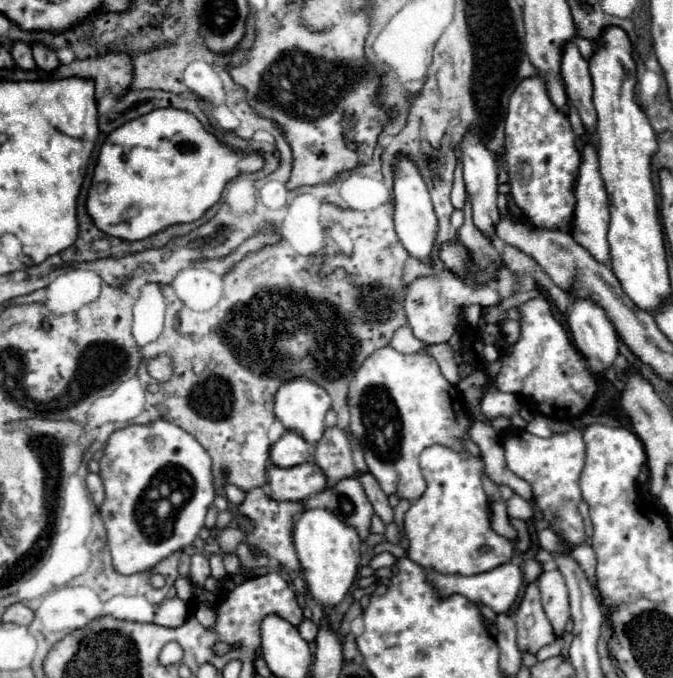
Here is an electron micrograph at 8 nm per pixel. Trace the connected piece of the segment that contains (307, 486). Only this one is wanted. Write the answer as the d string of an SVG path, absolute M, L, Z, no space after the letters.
M269 464L269 490L273 500L307 500L325 488L325 476L315 464L299 464L295 468L279 468Z

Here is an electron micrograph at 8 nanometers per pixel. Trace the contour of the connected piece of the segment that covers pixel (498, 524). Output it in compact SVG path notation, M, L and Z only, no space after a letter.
M493 502L491 504L491 526L497 534L513 540L517 534L513 530L513 526L509 524L509 516L505 510L505 502Z

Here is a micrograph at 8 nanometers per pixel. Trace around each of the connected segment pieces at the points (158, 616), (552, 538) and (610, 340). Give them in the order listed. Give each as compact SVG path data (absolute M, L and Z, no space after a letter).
M167 598L159 604L155 612L155 624L165 626L165 628L177 628L189 618L189 606L183 604L179 598Z
M549 528L547 530L541 530L537 534L537 542L539 542L541 548L545 548L549 552L563 552L563 544L559 542L557 534L553 530L549 530Z
M575 296L575 298L571 298L571 310L569 310L569 316L567 316L567 324L569 324L569 330L573 334L575 346L587 358L591 372L593 374L605 372L605 368L611 366L615 356L617 356L617 344L619 344L615 326L609 320L607 312L595 300Z

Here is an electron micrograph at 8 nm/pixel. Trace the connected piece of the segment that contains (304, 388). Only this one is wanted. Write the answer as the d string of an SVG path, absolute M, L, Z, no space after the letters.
M295 376L287 382L283 382L275 394L275 416L283 422L287 430L299 432L307 442L315 444L325 430L325 414L331 408L331 396L327 390L313 380L307 380L305 376Z

